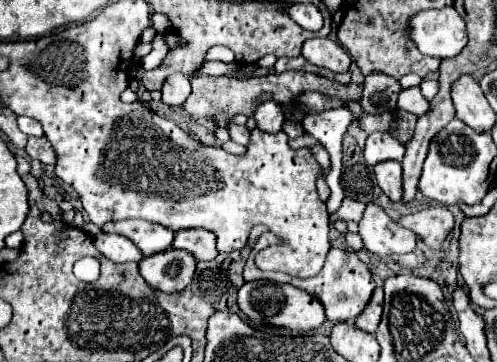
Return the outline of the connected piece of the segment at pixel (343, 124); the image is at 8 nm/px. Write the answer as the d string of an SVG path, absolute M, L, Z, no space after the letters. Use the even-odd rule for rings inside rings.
M345 107L339 109L329 109L323 113L315 113L315 115L305 115L303 119L303 129L313 135L323 147L325 151L331 155L331 171L327 175L327 185L331 189L331 197L327 201L327 211L333 213L339 209L341 201L343 201L343 189L339 185L339 175L341 175L341 139L349 127L349 123L353 121L353 113Z

